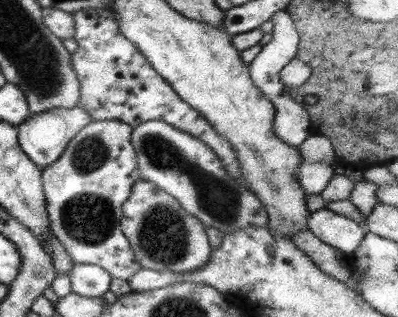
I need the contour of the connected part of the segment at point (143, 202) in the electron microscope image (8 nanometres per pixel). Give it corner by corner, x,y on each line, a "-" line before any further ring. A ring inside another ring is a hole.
139,179
131,186
131,193
122,206
120,228
129,242
131,251
135,253
139,265
148,270
189,273
189,271
195,271
205,265
211,253
207,243
205,226
195,216
185,212
171,195
145,180

